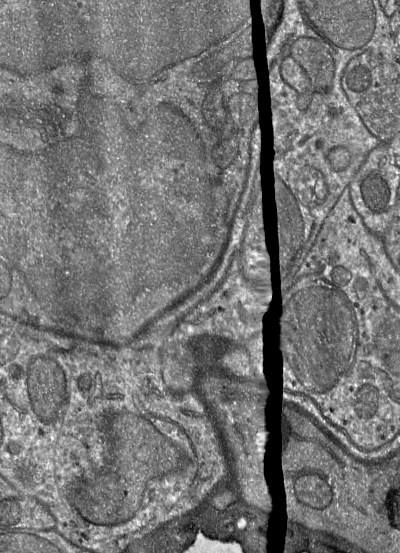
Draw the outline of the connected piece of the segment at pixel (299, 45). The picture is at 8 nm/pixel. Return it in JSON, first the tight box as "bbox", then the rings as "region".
{"bbox":[289,37,335,91],"region":[[[300,37],[290,45],[289,55],[305,70],[313,89],[330,91],[335,65],[327,44],[312,37]]]}

